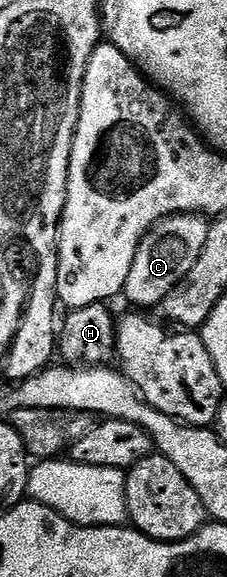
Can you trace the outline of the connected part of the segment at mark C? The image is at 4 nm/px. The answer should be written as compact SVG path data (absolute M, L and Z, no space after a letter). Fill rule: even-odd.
M199 214L183 216L165 216L159 220L142 238L138 246L138 254L134 254L134 262L130 266L130 274L126 278L123 299L128 299L132 306L140 310L155 309L190 274L190 266L198 262L198 254L202 254L202 246L206 246L206 234L209 221Z

